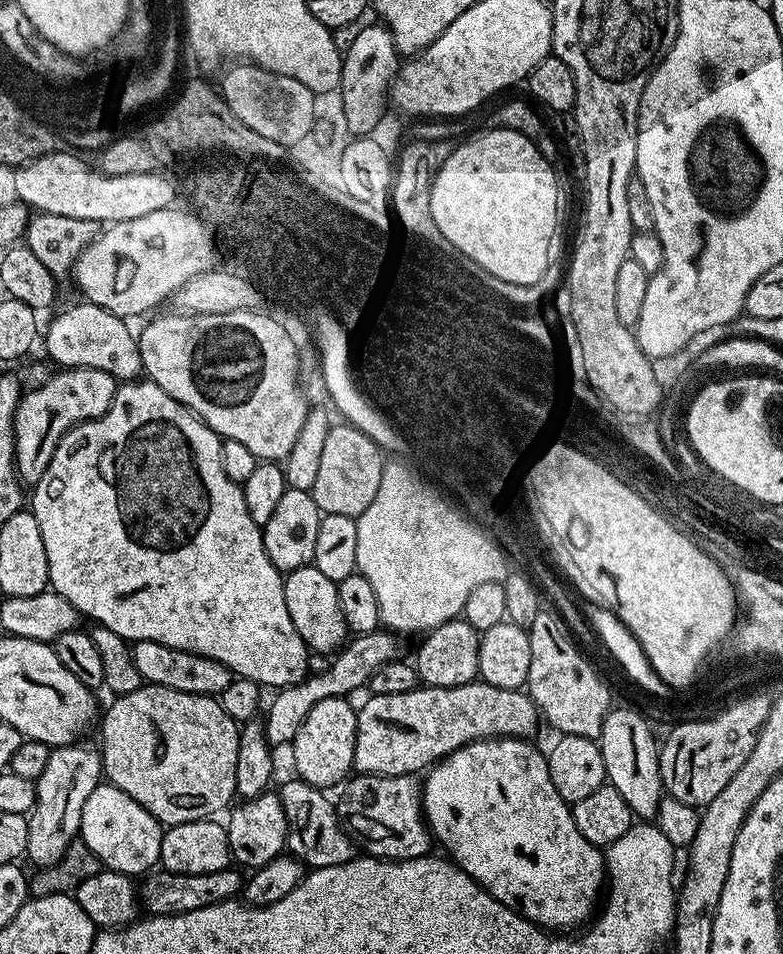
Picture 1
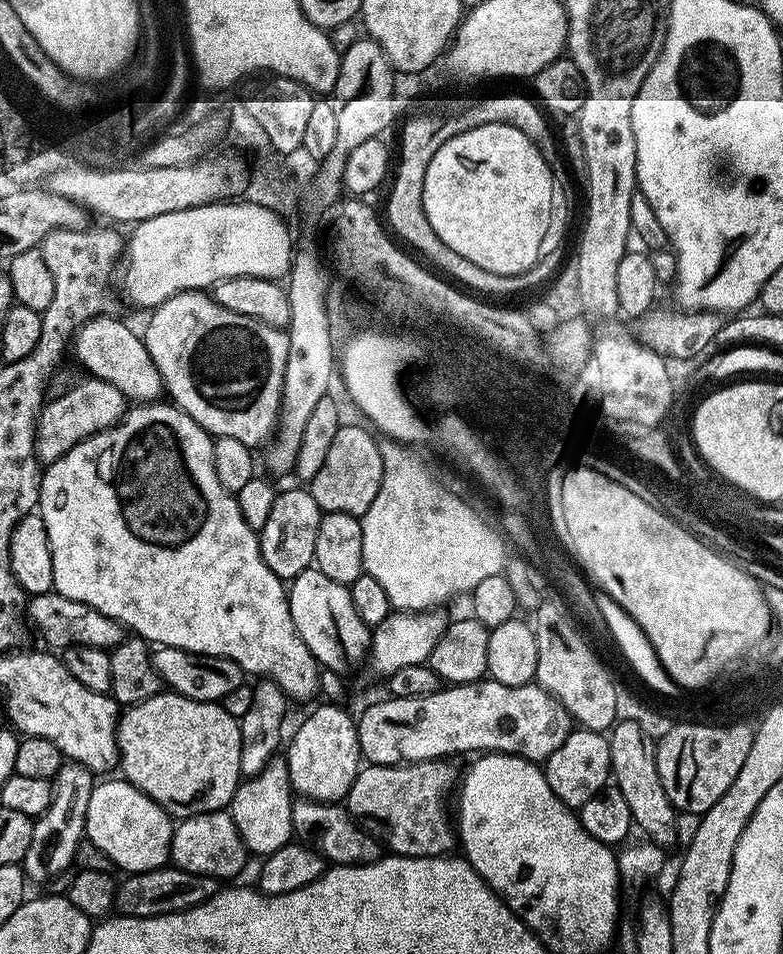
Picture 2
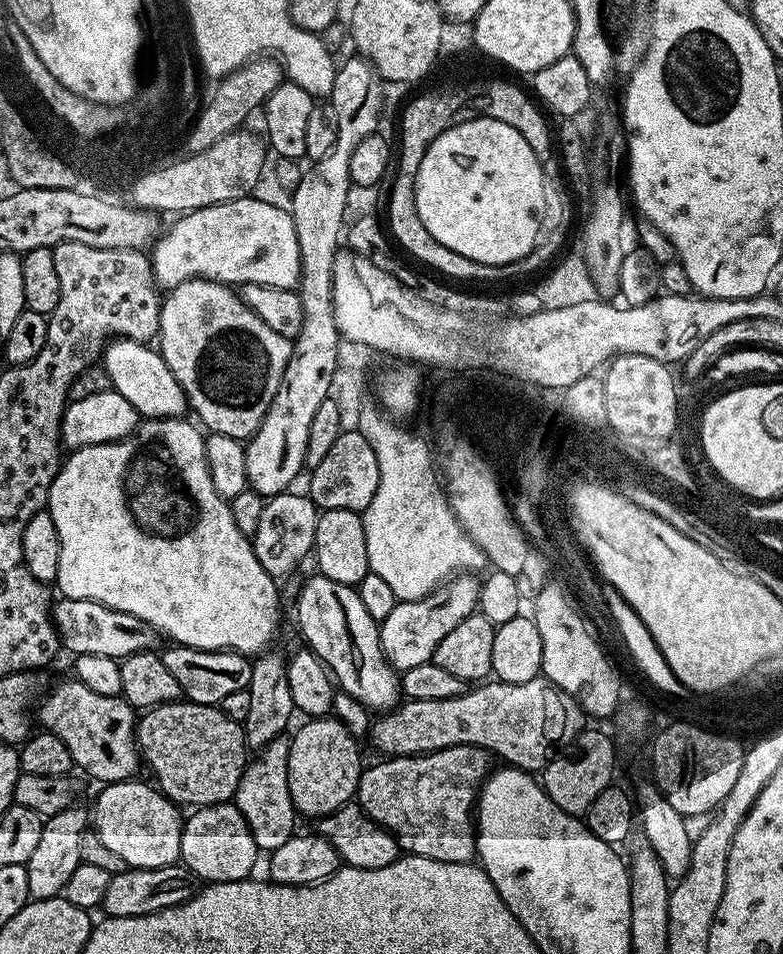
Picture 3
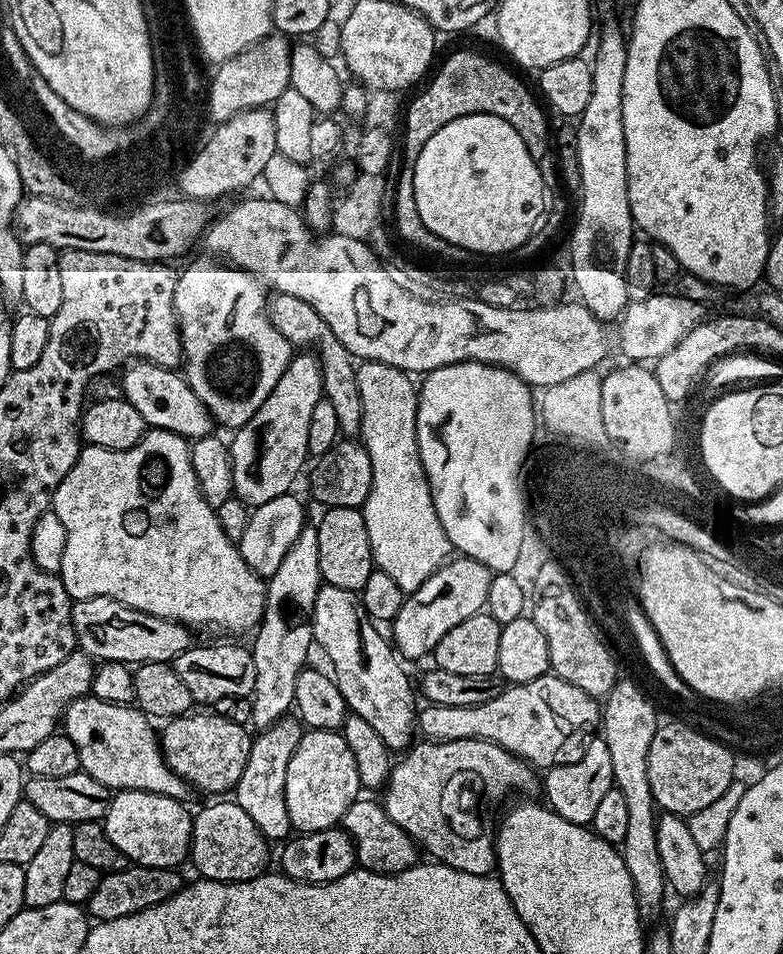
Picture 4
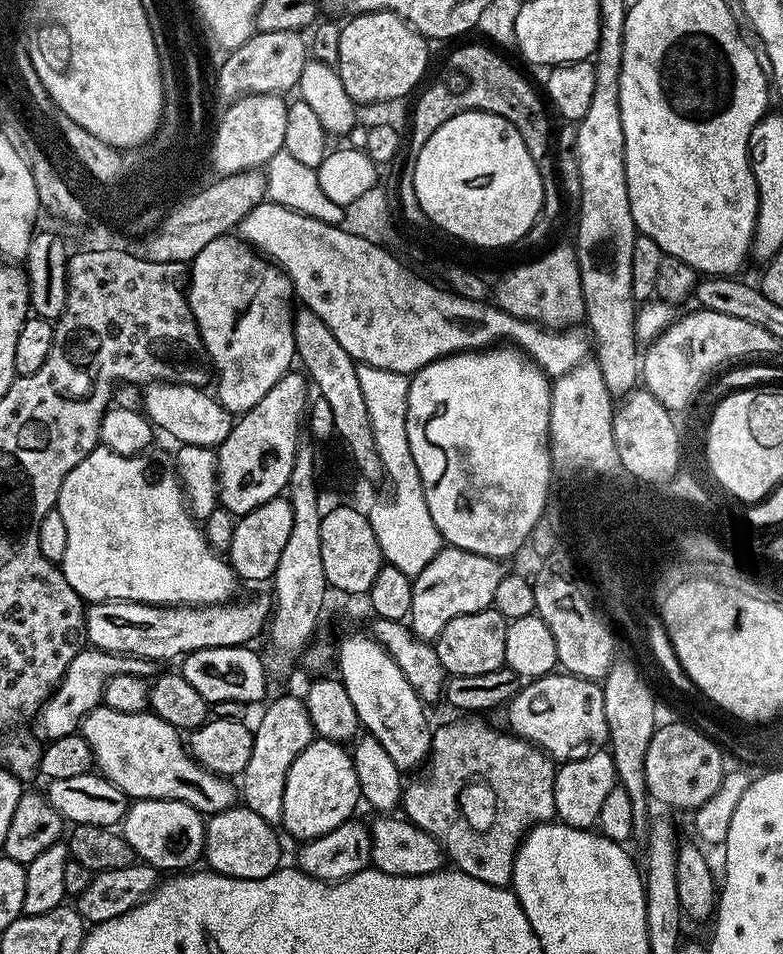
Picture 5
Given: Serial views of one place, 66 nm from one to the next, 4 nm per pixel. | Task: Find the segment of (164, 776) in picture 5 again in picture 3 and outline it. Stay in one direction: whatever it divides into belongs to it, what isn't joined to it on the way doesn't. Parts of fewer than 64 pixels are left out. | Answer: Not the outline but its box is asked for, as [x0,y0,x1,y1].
[38,678,142,785]

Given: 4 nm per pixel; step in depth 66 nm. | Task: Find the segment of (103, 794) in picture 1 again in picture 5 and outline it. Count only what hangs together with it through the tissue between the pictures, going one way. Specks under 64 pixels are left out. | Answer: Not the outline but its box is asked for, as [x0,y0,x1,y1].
[122,800,205,870]

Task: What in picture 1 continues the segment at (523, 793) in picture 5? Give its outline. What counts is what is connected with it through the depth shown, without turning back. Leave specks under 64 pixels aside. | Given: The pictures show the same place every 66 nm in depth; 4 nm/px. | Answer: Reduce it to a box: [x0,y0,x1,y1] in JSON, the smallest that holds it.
[335,775,434,860]

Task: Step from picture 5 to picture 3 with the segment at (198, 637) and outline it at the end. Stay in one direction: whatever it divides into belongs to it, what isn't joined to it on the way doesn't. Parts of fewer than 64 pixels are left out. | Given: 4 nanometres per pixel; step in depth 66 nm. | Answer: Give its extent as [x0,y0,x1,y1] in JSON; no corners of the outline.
[52,599,158,661]

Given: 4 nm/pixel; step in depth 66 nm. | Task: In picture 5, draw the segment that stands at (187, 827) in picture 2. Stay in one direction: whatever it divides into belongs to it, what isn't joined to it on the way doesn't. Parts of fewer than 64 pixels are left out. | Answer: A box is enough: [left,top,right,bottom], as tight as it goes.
[203,806,282,880]

